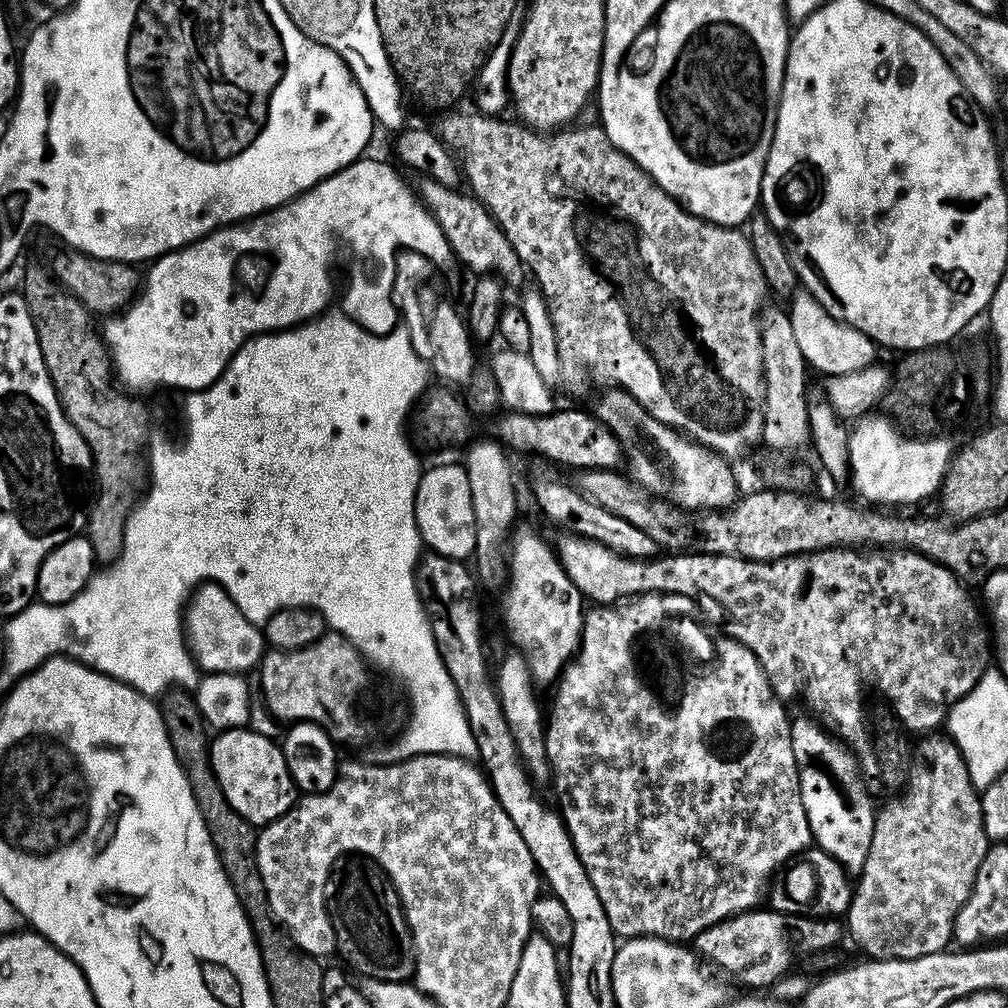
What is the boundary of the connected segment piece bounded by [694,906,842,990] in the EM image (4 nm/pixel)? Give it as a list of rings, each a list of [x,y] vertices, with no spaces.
[[[761,906],[702,930],[696,936],[694,948],[705,961],[713,960],[721,973],[729,972],[738,983],[745,984],[748,987],[745,989],[764,990],[760,988],[768,988],[775,980],[782,979],[799,956],[834,947],[840,940],[840,932],[842,936],[842,924],[836,918],[811,919]]]

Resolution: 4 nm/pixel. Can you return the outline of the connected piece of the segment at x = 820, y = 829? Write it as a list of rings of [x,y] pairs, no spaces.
[[[800,716],[793,717],[790,722],[791,745],[795,762],[800,767],[800,793],[807,821],[819,848],[837,859],[847,873],[858,874],[865,866],[875,824],[876,810],[872,808],[869,785],[855,753],[812,720]]]

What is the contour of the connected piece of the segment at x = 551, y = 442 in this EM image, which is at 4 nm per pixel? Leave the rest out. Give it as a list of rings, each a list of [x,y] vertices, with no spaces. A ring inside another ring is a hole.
[[[568,408],[565,412],[561,412],[561,410],[555,410],[549,415],[544,416],[531,416],[528,413],[516,412],[516,411],[505,411],[505,416],[500,416],[496,420],[496,433],[494,433],[495,439],[499,441],[499,443],[503,444],[505,449],[513,450],[512,448],[517,448],[520,452],[537,452],[540,456],[549,456],[550,459],[553,460],[556,464],[565,464],[568,468],[576,468],[575,470],[583,470],[585,468],[609,468],[611,470],[619,469],[621,466],[620,459],[622,461],[625,459],[626,452],[623,448],[620,449],[620,444],[622,444],[621,437],[615,436],[612,431],[608,428],[607,424],[604,423],[603,420],[597,418],[595,415],[592,416],[588,412],[579,412],[576,408]]]

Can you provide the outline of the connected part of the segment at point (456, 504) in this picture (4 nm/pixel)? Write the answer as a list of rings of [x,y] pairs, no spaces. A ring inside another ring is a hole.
[[[463,463],[436,464],[433,468],[425,467],[421,471],[414,514],[425,549],[463,561],[475,553],[474,502],[470,498],[470,478]]]

